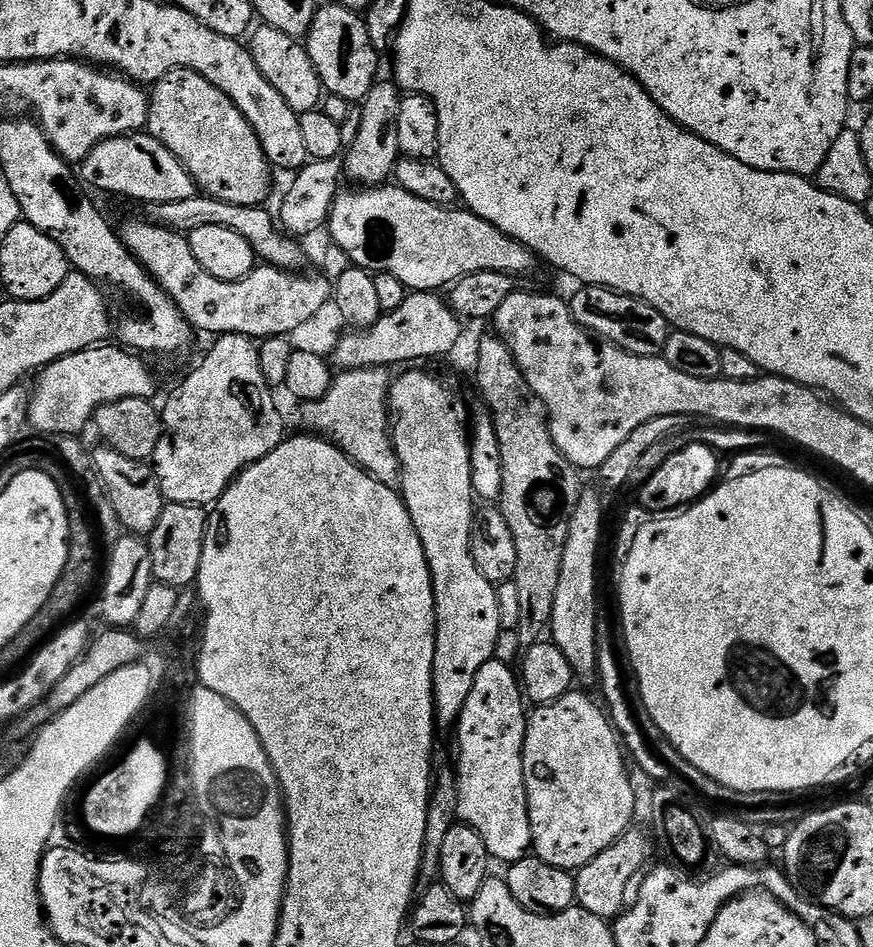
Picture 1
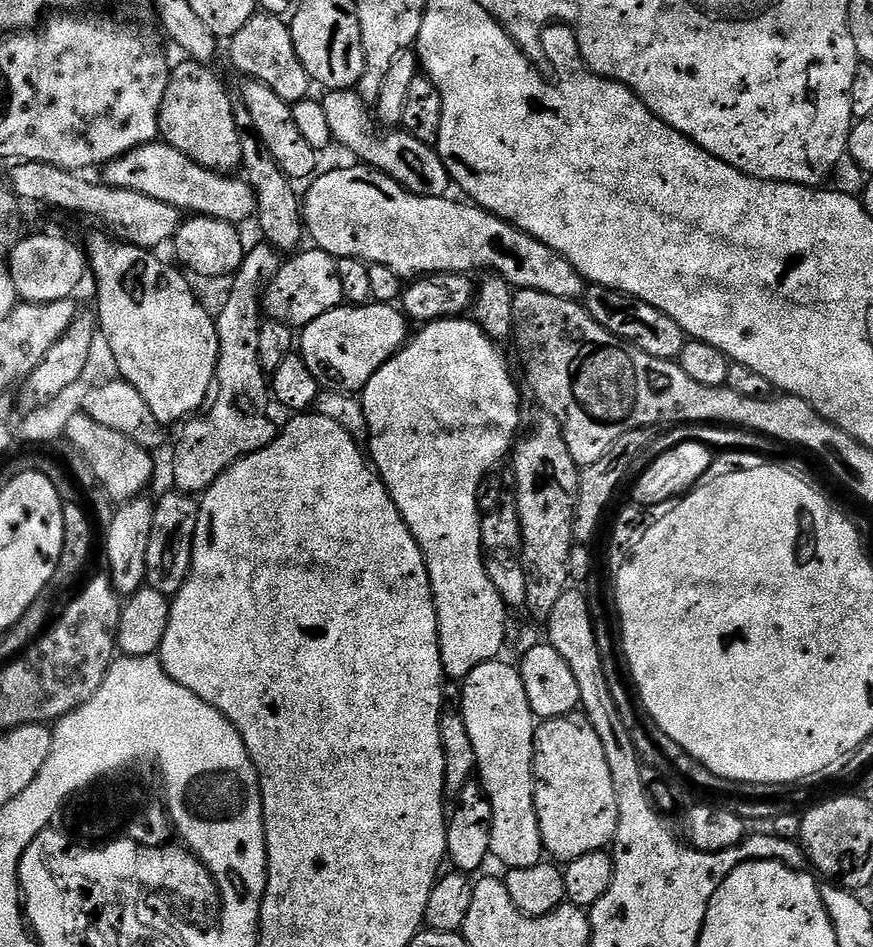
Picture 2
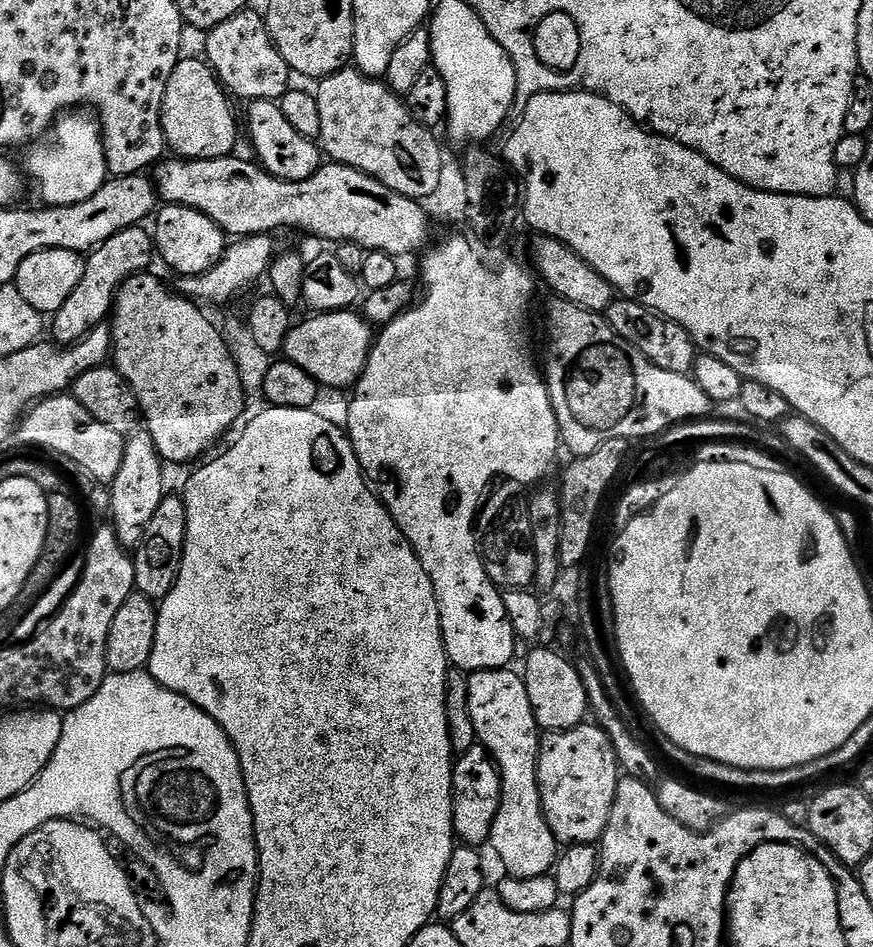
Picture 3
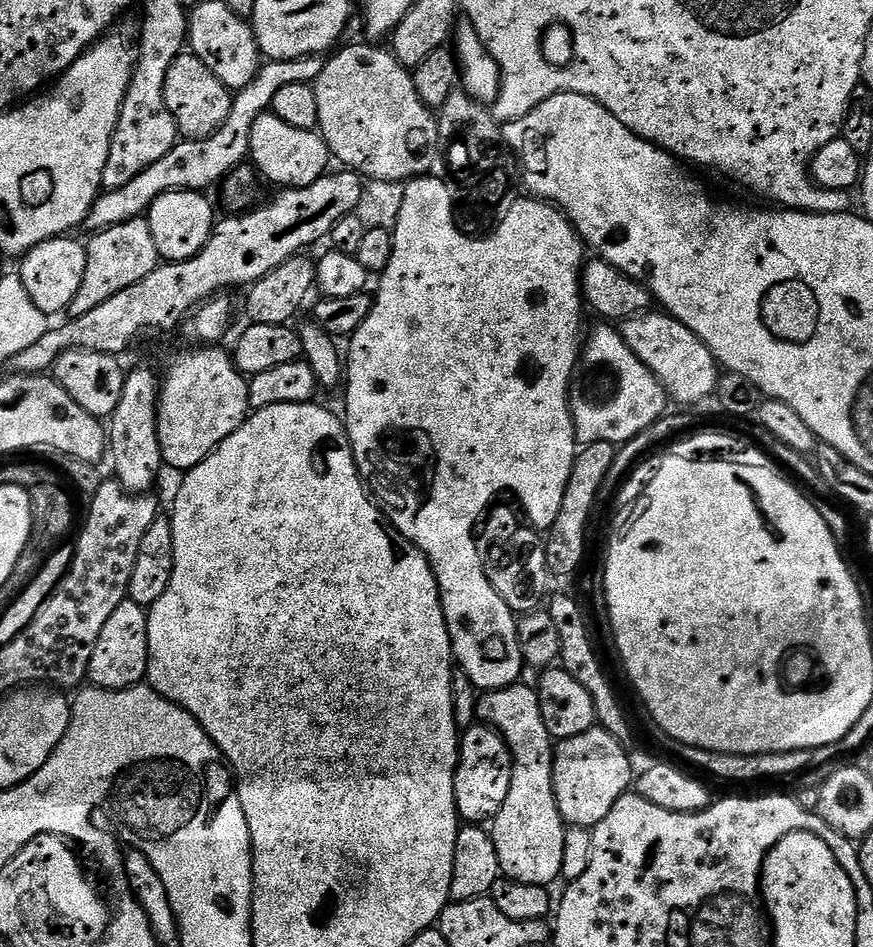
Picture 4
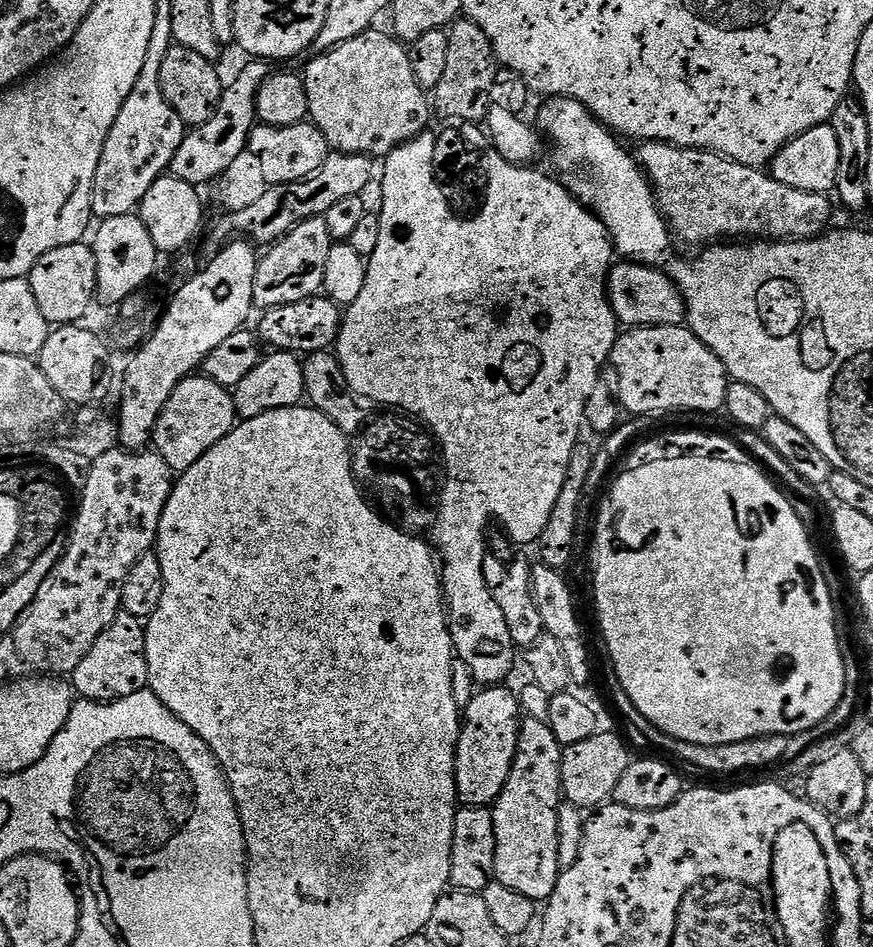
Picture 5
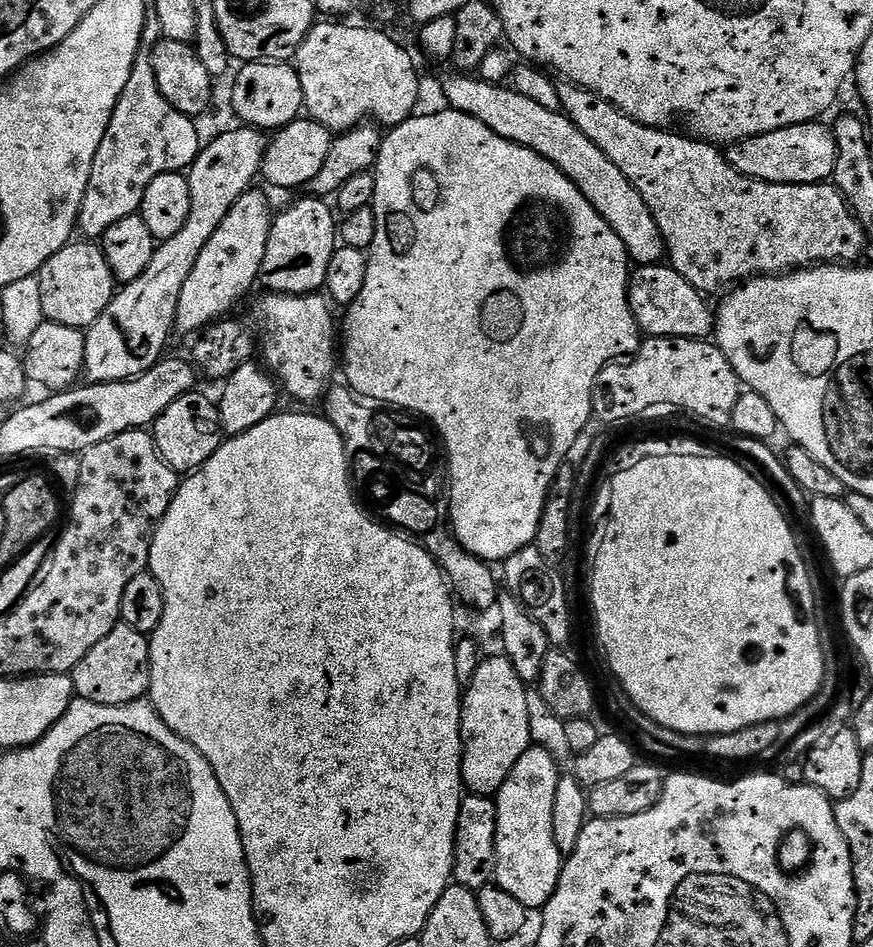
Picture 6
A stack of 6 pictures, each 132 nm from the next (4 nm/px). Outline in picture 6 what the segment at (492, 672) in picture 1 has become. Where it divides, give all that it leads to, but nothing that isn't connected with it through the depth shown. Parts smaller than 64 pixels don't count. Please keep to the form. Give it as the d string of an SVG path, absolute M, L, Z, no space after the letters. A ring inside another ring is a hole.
M528 748L494 797L498 810L494 883L530 910L543 910L560 881L562 857L558 842L554 842L554 794L562 775L560 768L546 749Z

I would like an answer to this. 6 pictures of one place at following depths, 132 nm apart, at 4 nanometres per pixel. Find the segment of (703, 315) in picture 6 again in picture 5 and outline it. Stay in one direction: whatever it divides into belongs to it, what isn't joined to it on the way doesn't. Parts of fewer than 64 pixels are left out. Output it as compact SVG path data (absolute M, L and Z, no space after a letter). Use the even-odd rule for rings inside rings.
M616 262L608 271L608 301L617 321L625 329L678 326L688 318L688 307L663 267L635 262ZM624 263L624 264L620 264Z

